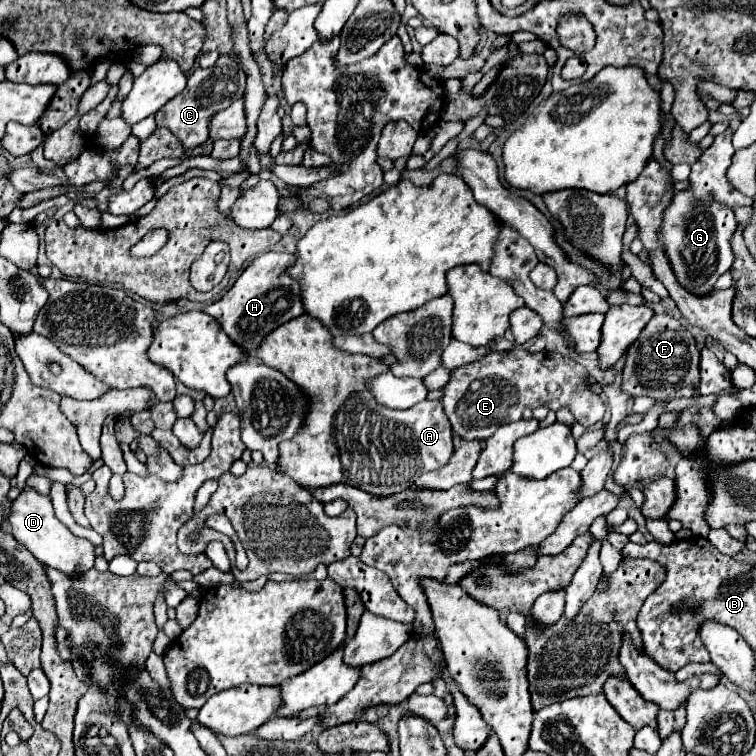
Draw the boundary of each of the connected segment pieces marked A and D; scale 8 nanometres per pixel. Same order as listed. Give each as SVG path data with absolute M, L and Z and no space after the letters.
M300 315L284 323L264 339L264 345L256 349L256 357L262 359L264 365L284 373L308 397L308 409L304 413L302 427L292 439L280 443L278 465L282 465L284 473L296 479L298 485L324 487L332 483L348 483L370 495L390 497L410 489L410 479L416 481L422 473L440 469L452 457L452 429L440 401L424 399L420 405L414 405L406 411L388 409L376 403L368 391L368 383L380 373L386 373L388 365L382 365L372 357L352 357L350 353L340 353L340 349L332 345L332 335L320 327L318 321Z
M24 489L12 501L8 513L10 533L18 543L22 543L36 559L40 559L48 567L54 567L62 573L70 573L70 569L76 569L76 565L82 565L82 571L92 569L95 562L94 545L88 539L72 535L72 531L54 515L54 507L48 499L48 495L40 495L34 489Z

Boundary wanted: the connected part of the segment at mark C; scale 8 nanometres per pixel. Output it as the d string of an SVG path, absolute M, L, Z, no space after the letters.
M220 53L214 67L208 67L208 69L198 67L188 77L186 89L180 95L176 95L172 101L168 101L168 105L164 105L164 109L160 109L160 113L154 115L156 125L170 127L172 133L176 133L176 137L182 141L184 147L198 147L210 137L208 135L210 119L216 113L220 113L222 109L226 109L232 101L242 99L244 97L244 87L246 87L244 69L240 69L240 65L236 63L236 59L232 55Z

